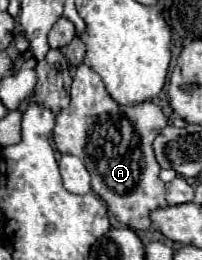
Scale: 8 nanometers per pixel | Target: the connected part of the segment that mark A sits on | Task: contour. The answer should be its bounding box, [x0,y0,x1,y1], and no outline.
[53,64,167,230]

